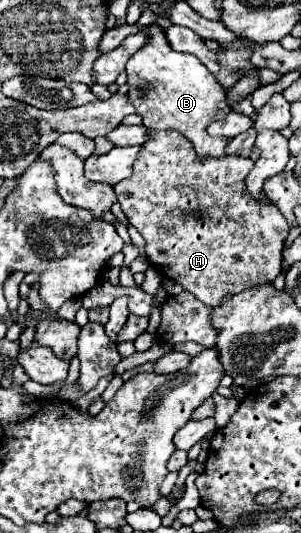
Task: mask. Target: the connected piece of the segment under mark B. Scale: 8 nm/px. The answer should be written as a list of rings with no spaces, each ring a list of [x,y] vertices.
[[[151,24],[147,28],[147,42],[127,60],[127,84],[129,84],[129,98],[137,110],[137,114],[143,118],[143,124],[147,128],[169,128],[181,132],[185,138],[189,138],[197,150],[199,156],[225,156],[225,146],[229,144],[227,138],[209,138],[205,134],[205,126],[217,118],[225,118],[229,114],[229,108],[225,106],[225,90],[219,86],[215,76],[193,56],[175,52],[167,38],[165,30],[159,24]]]

